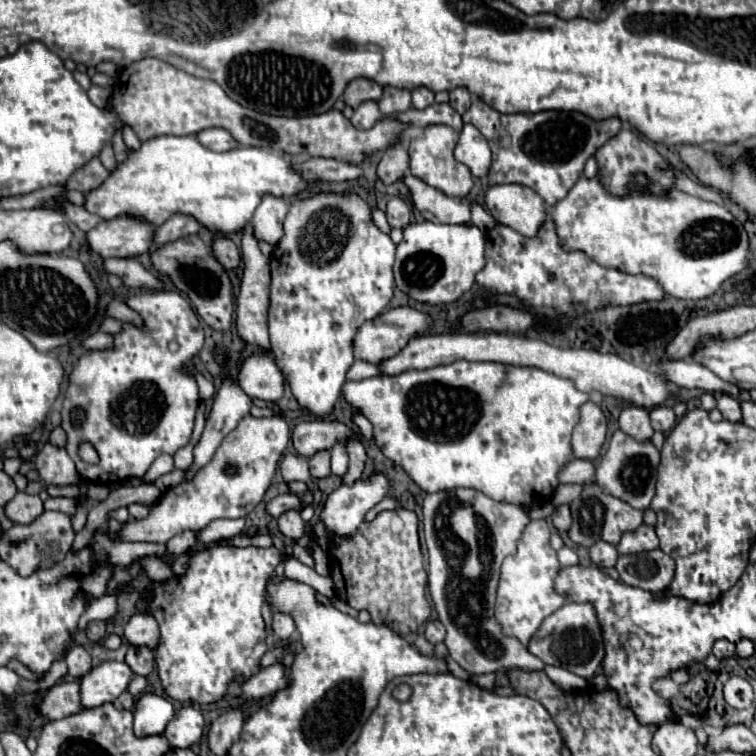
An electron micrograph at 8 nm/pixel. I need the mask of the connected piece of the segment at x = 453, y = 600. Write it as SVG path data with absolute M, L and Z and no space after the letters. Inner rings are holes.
M457 488L449 492L435 492L427 494L423 502L423 530L425 530L425 544L429 552L429 594L435 604L437 616L447 630L445 644L449 648L449 656L469 674L489 674L499 670L525 670L525 672L539 672L545 670L545 664L533 656L527 646L523 646L517 638L505 636L501 632L501 624L495 618L495 592L501 578L501 564L505 556L517 552L517 542L529 524L529 516L521 506L515 504L499 504L487 498L481 492ZM487 570L487 582L475 582L483 578Z

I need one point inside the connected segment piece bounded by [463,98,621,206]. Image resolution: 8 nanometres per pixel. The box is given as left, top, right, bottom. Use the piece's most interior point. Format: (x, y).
(546, 151)

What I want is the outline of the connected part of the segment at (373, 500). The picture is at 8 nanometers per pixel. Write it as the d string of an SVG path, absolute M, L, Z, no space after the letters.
M373 474L369 480L357 480L353 486L339 486L329 494L319 520L331 536L351 536L357 532L369 508L387 496L387 478Z

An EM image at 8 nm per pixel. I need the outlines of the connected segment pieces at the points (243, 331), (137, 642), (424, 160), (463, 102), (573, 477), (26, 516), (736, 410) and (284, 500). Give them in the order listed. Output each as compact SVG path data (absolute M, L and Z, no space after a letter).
M251 224L243 232L243 282L237 298L237 332L239 336L253 346L259 346L265 352L271 352L269 332L267 332L267 308L269 308L269 258L259 250L257 240L251 236Z
M133 614L131 620L125 626L125 638L133 646L157 648L157 644L159 644L159 628L155 624L155 618L153 616L143 616L143 614Z
M427 126L423 130L423 136L411 140L411 144L409 144L411 174L415 178L423 180L425 184L445 192L447 196L465 198L469 194L471 186L473 186L473 178L471 178L469 168L453 158L453 150L457 146L457 140L459 140L459 134L453 128L447 128L447 126Z
M455 88L455 90L449 92L449 96L451 96L449 104L451 104L459 114L463 114L463 112L469 108L469 104L471 104L471 102L469 102L471 94L469 94L467 88Z
M571 460L571 464L567 464L567 468L563 468L563 472L559 472L559 482L563 484L589 484L593 480L595 474L595 466L591 460Z
M17 492L15 498L5 504L7 518L17 524L31 524L31 520L35 520L39 512L43 512L43 500L27 492Z
M719 396L717 398L717 410L723 414L725 420L729 422L739 422L741 420L741 408L739 408L739 400L733 396Z
M279 494L279 496L275 496L275 498L267 504L265 512L267 512L269 516L273 516L273 518L279 518L283 512L287 512L287 510L291 510L291 508L295 508L295 510L301 508L299 498L297 498L295 494Z

